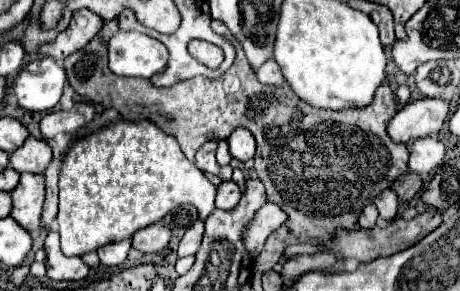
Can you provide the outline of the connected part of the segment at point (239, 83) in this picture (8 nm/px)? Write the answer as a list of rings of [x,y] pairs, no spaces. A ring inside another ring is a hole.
[[[212,20],[211,27],[215,33],[226,36],[235,47],[235,62],[233,66],[219,76],[217,80],[197,76],[185,82],[179,82],[171,88],[157,88],[149,80],[143,78],[123,78],[113,72],[109,72],[107,66],[107,44],[101,34],[97,34],[85,48],[73,52],[73,56],[67,56],[63,66],[69,76],[69,84],[75,88],[79,96],[83,96],[91,104],[101,104],[103,108],[115,108],[125,120],[137,122],[137,120],[151,120],[155,126],[159,126],[163,132],[177,138],[183,154],[193,162],[195,152],[201,144],[209,140],[225,140],[235,128],[247,128],[255,140],[257,140],[257,154],[255,154],[255,170],[259,174],[259,180],[263,182],[267,190],[267,200],[279,204],[287,214],[289,220],[277,228],[265,242],[265,248],[255,258],[255,270],[265,274],[269,272],[279,258],[283,256],[283,250],[289,244],[325,244],[339,228],[355,228],[357,218],[365,204],[371,204],[375,196],[379,196],[383,190],[391,188],[393,180],[407,172],[407,146],[397,144],[387,134],[387,124],[395,116],[395,96],[387,84],[377,88],[375,100],[371,106],[363,110],[319,110],[303,100],[297,100],[293,90],[285,84],[283,88],[265,86],[257,80],[253,68],[249,66],[245,58],[244,50],[239,41],[231,34],[225,24],[219,20]]]

